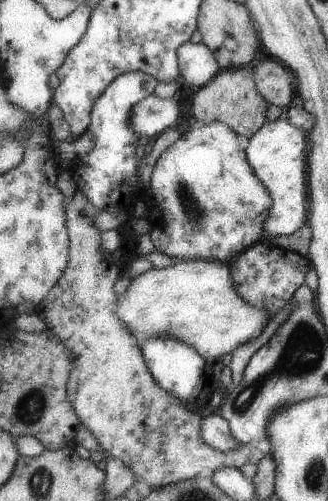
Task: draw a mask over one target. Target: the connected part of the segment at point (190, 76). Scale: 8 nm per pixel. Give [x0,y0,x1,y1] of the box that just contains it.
[178,40,220,88]

